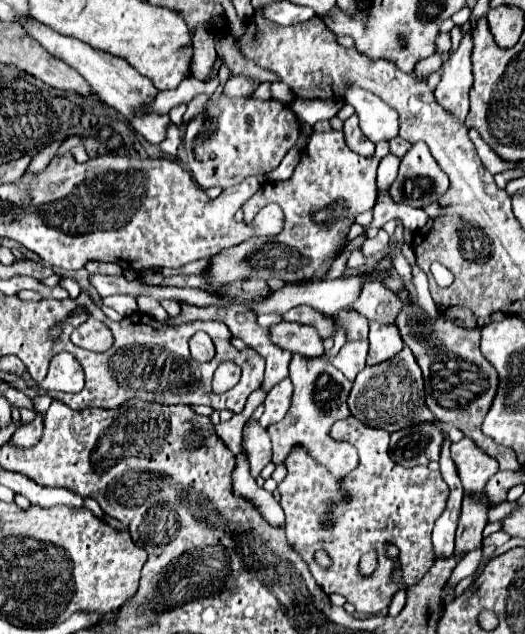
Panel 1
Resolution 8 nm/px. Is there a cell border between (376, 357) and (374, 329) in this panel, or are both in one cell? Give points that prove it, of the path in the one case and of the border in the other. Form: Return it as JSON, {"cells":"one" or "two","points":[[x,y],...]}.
{"cells":"one","points":[[378,344]]}

